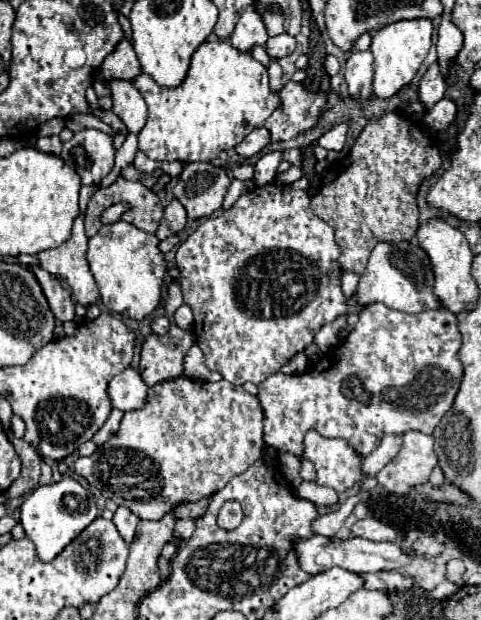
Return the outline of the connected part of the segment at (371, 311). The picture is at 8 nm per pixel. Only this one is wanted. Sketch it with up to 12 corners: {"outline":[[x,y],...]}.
{"outline":[[366,305],[302,375],[258,385],[264,443],[364,457],[430,435],[462,381],[456,315]]}

